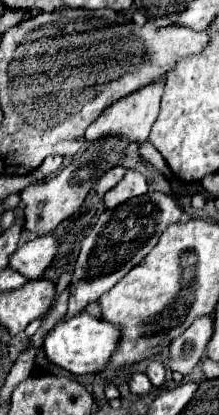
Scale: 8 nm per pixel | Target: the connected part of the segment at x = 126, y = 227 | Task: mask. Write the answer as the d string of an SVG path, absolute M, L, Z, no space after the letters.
M147 192L143 196L131 198L113 210L105 210L91 234L81 242L81 252L73 270L73 280L69 284L69 310L65 316L75 316L83 312L89 302L97 302L101 294L113 288L133 266L137 266L145 254L159 242L167 226L175 224L181 216L181 206L175 198L161 192Z

